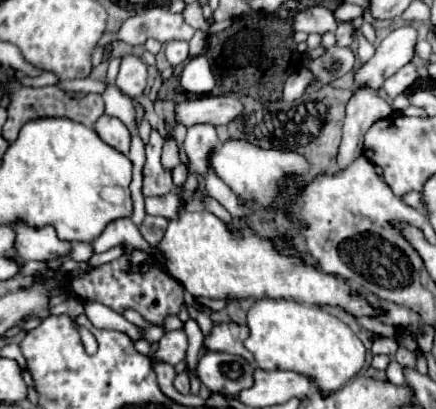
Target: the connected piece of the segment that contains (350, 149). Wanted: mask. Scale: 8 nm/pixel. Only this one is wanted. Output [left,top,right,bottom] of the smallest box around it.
[337,87,393,169]

